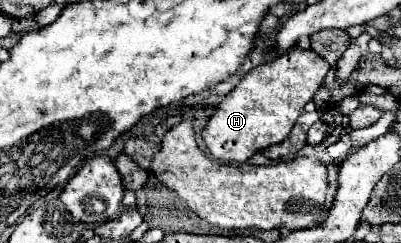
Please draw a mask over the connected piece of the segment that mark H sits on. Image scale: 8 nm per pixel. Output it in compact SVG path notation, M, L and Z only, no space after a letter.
M292 48L284 56L250 70L240 84L222 98L202 132L212 156L222 162L246 162L252 154L282 142L290 134L306 102L318 92L328 70L330 64L322 56L314 50L300 48Z

